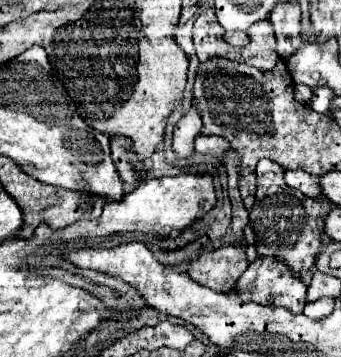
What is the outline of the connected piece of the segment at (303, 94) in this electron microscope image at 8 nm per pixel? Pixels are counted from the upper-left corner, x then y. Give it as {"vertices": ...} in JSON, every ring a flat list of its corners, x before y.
{"vertices":[[296,84,296,88,294,88,294,100,298,102,298,104,308,104,310,102,310,98,312,98,312,88,310,86,306,86,306,84]]}

